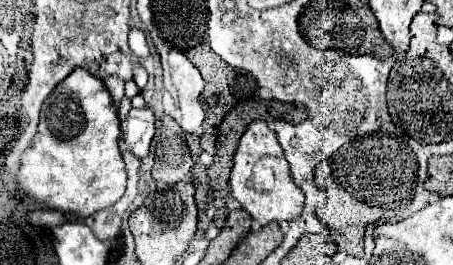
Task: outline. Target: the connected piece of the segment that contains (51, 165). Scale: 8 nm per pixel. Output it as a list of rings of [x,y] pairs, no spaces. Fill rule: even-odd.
[[[77,68],[45,100],[45,106],[41,108],[39,130],[31,146],[25,150],[21,158],[17,186],[35,202],[43,202],[49,208],[55,208],[67,214],[77,214],[81,220],[85,220],[93,212],[109,208],[125,194],[127,172],[125,172],[125,162],[119,150],[119,136],[121,136],[121,128],[119,128],[117,108],[113,106],[111,94],[105,88],[103,80],[93,78],[93,74],[89,74],[87,70]]]

